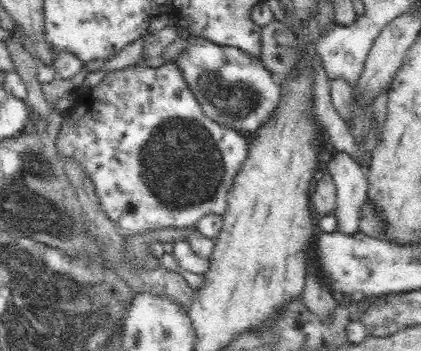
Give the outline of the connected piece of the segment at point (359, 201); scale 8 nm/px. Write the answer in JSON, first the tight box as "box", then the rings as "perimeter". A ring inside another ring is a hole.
{"box":[323,151,368,234],"perimeter":[[[336,151],[323,166],[332,173],[338,198],[338,230],[352,234],[358,231],[358,210],[368,197],[368,173],[346,151]]]}

